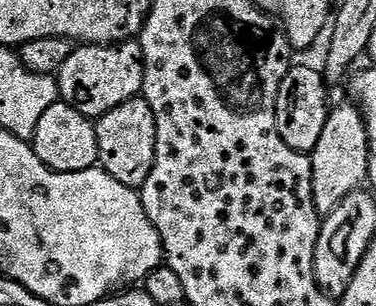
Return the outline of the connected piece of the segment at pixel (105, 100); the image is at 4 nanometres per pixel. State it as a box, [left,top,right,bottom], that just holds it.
[56,40,146,119]

